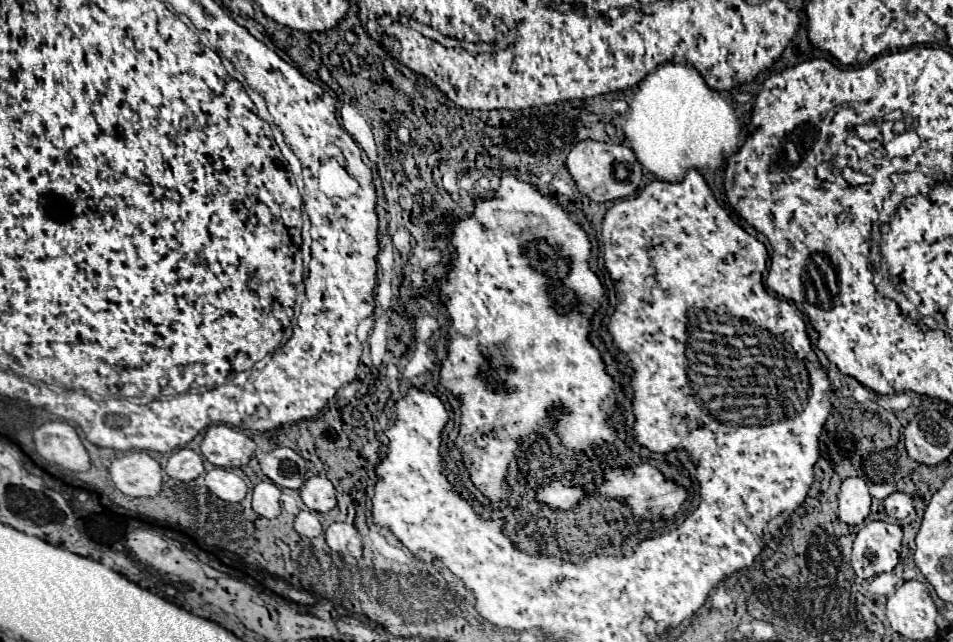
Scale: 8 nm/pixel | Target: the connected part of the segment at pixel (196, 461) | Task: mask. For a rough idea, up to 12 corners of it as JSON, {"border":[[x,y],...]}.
{"border":[[190,448],[174,452],[166,474],[190,482],[204,474],[200,454]]}

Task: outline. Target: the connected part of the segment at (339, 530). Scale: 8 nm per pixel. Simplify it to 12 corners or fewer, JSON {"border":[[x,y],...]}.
{"border":[[346,522],[328,526],[326,544],[340,556],[362,556],[360,534]]}

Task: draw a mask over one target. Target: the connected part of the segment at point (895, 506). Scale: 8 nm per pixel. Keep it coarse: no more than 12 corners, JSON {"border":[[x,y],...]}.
{"border":[[892,492],[884,508],[892,518],[906,518],[914,500],[906,492]]}

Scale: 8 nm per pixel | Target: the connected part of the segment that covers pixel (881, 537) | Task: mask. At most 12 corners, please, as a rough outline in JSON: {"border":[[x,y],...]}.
{"border":[[868,522],[854,540],[858,578],[892,572],[902,530]]}

